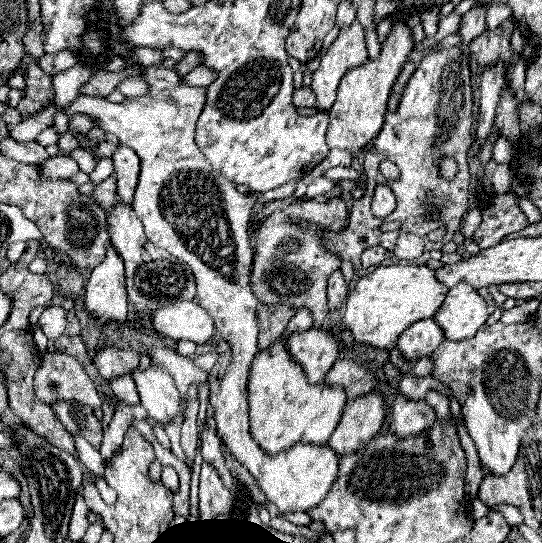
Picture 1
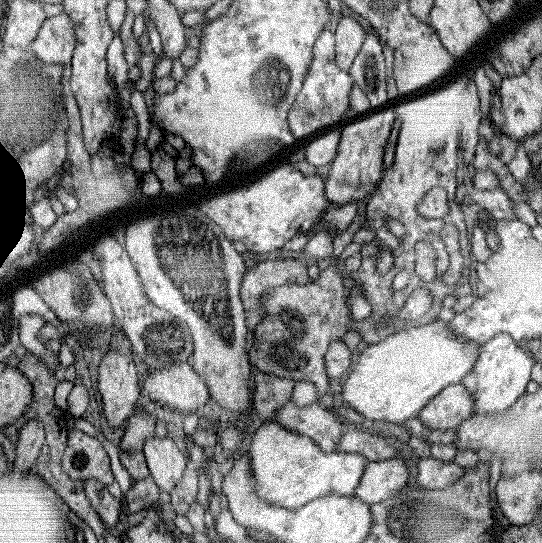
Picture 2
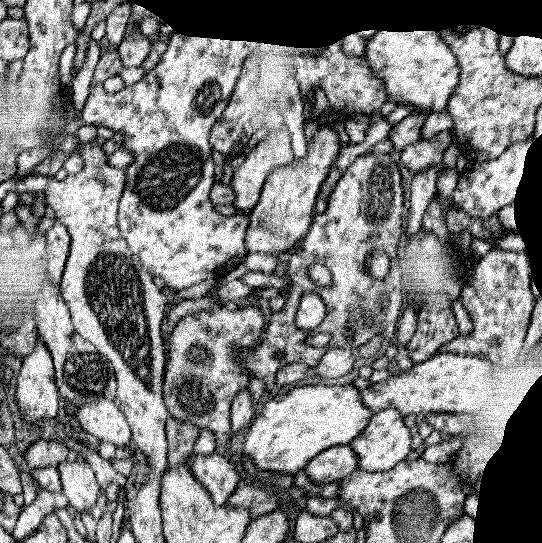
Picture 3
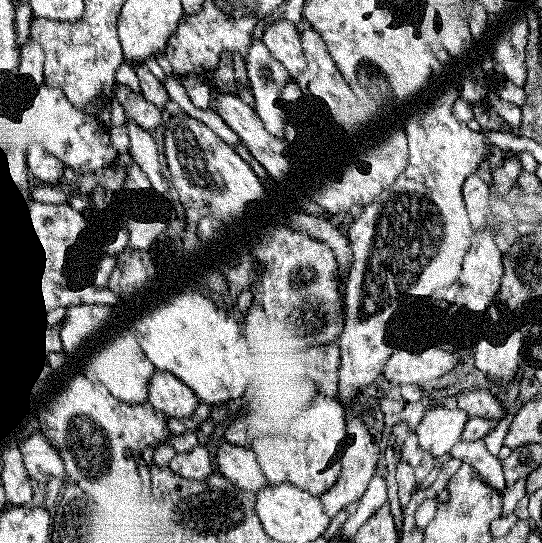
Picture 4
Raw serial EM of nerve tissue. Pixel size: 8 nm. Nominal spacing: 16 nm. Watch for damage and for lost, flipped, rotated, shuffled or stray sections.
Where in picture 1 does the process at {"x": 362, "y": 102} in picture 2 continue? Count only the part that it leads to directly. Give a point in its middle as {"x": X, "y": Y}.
{"x": 346, "y": 16}

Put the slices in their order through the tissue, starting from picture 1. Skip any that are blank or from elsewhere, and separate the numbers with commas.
1, 3, 4, 2

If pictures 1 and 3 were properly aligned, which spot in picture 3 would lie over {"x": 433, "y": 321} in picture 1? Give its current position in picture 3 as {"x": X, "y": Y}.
{"x": 350, "y": 448}

